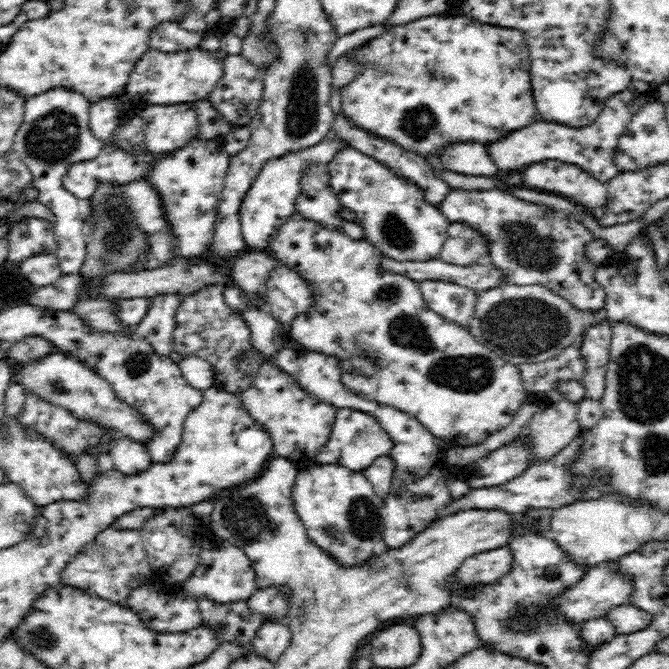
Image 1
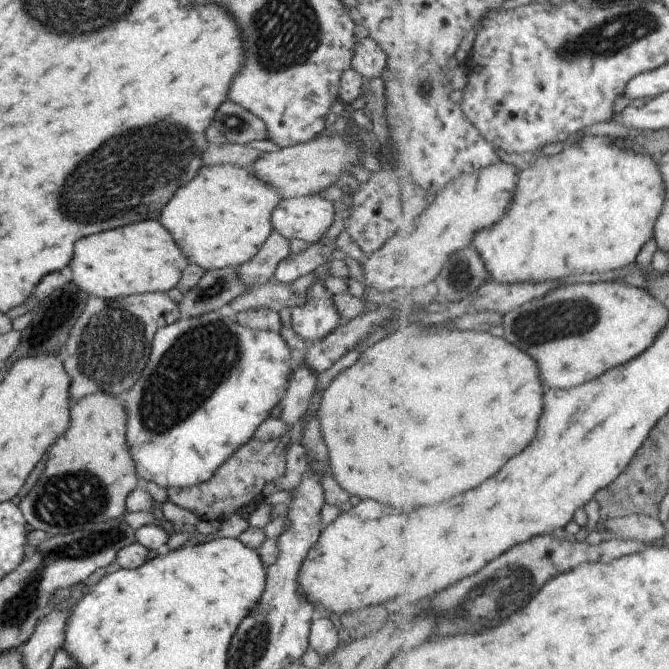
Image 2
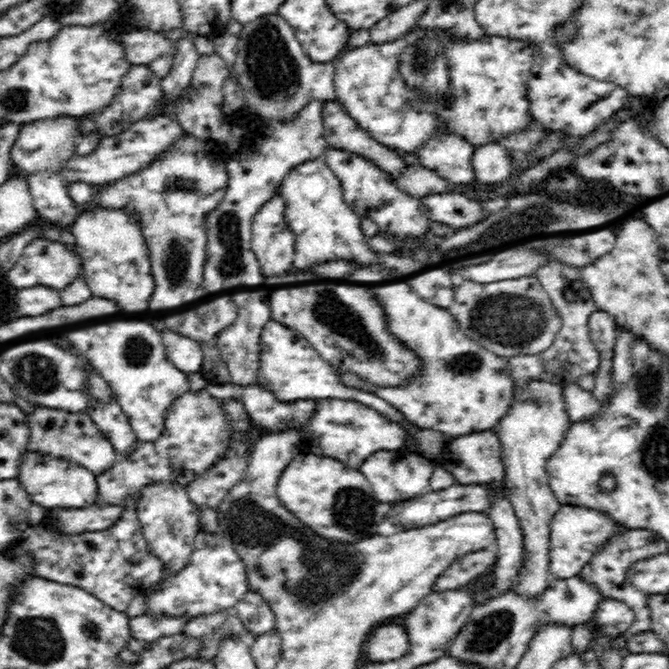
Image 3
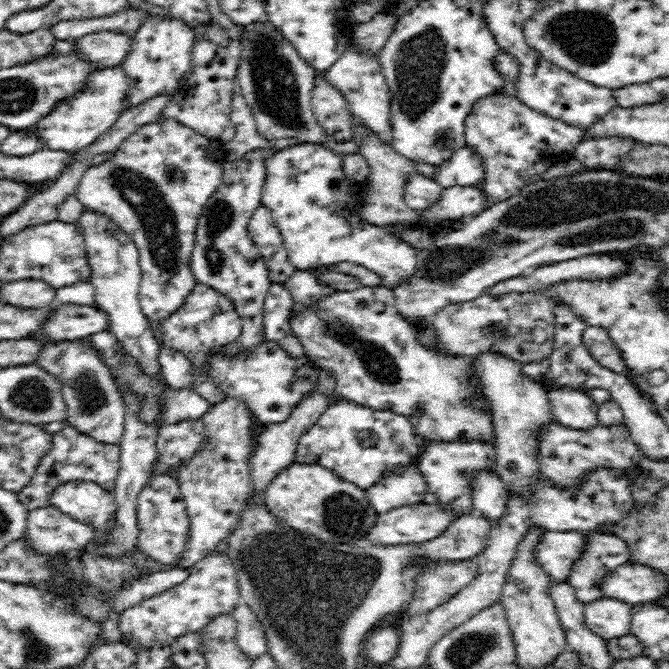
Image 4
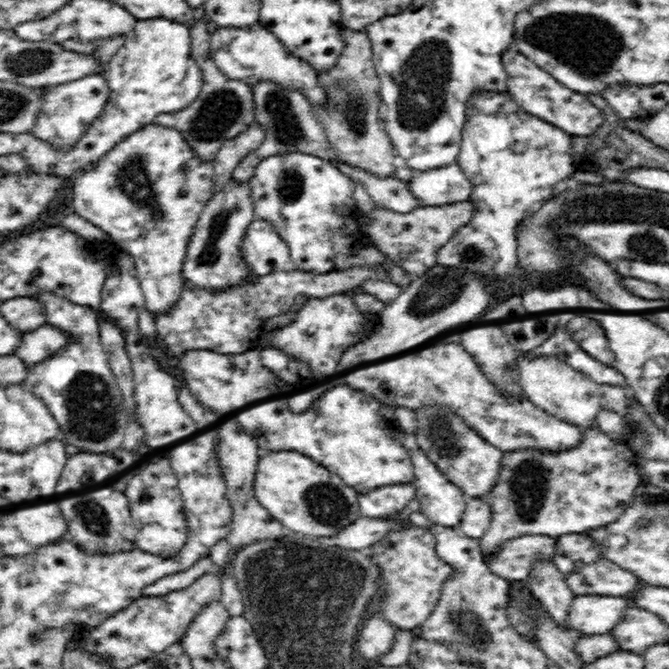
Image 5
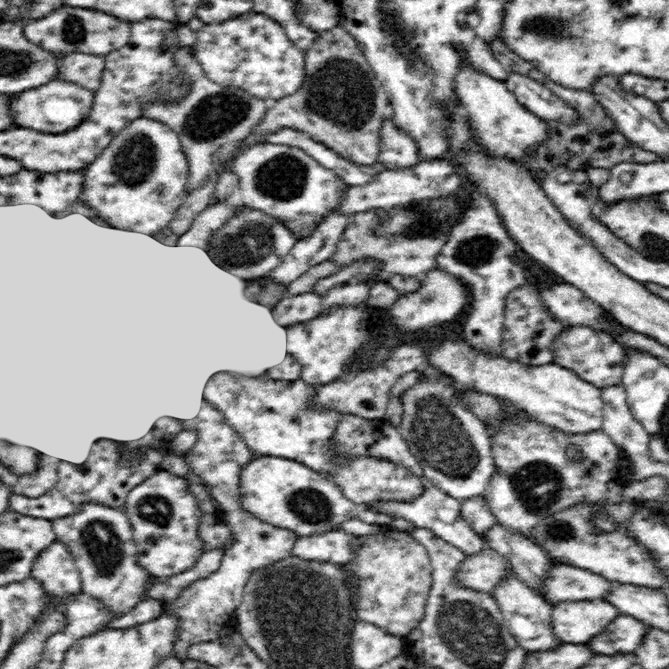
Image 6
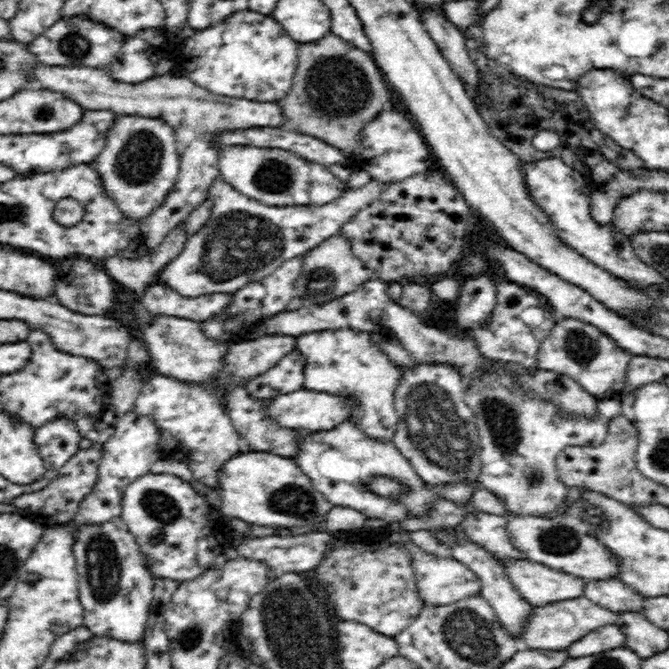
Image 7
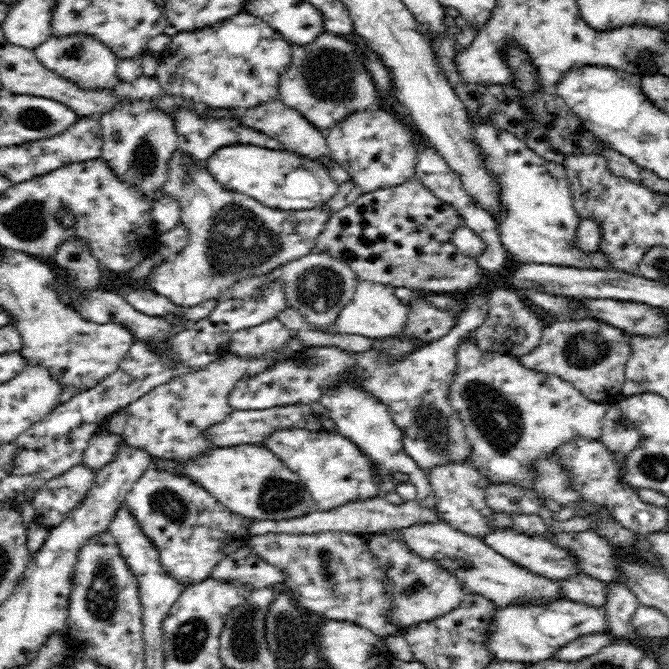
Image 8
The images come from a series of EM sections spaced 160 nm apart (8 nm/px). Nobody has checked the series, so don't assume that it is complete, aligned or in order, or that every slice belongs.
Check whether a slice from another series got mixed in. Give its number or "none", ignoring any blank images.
2

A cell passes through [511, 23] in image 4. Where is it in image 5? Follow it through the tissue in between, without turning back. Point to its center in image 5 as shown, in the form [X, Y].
[537, 93]

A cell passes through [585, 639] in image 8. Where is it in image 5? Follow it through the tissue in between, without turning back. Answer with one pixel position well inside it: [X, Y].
[638, 629]

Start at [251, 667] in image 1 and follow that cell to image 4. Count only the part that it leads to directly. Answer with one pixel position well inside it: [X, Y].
[227, 668]

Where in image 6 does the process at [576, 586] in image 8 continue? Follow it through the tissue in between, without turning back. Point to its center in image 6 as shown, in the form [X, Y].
[648, 605]

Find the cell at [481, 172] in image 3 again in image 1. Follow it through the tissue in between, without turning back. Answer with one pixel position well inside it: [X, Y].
[592, 149]

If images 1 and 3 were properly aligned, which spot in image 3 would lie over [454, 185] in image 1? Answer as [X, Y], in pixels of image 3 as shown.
[456, 195]

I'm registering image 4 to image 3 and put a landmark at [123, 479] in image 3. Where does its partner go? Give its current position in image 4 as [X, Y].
[125, 487]

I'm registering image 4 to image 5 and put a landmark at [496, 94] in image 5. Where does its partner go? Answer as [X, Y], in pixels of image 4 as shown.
[494, 88]

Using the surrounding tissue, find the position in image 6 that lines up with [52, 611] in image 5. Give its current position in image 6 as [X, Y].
[55, 621]

